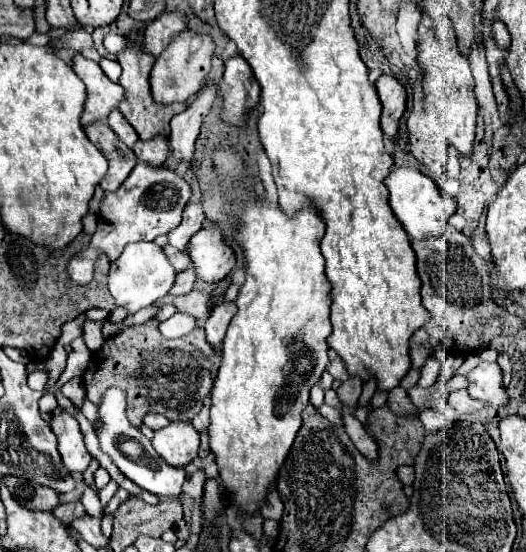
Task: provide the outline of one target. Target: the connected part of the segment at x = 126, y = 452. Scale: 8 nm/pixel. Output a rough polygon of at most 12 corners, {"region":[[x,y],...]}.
{"region":[[110,386],[94,428],[118,470],[156,496],[180,496],[186,474],[128,422]]}

